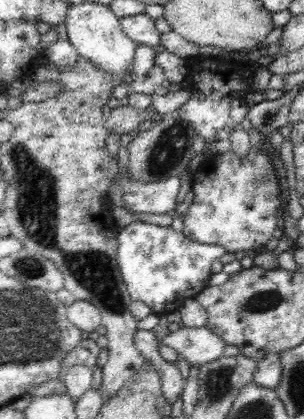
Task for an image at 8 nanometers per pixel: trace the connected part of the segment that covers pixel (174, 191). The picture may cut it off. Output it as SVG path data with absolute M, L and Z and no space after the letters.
M180 176L168 177L162 181L130 181L124 177L120 183L112 185L112 197L118 207L164 215L176 209L181 187Z

